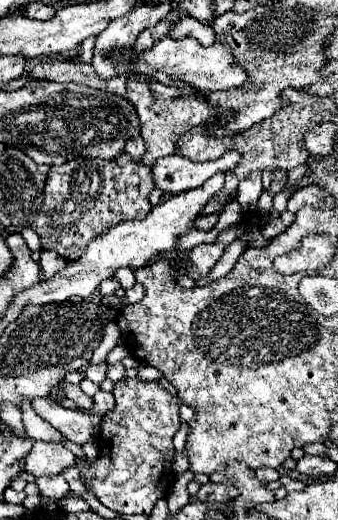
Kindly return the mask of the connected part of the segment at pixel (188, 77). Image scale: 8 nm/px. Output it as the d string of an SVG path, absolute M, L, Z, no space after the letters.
M163 37L161 41L155 43L153 49L147 49L141 55L135 55L131 51L129 55L129 69L139 69L143 73L157 73L159 83L169 83L173 85L171 79L181 79L185 83L191 83L193 87L201 91L227 91L227 89L237 89L243 83L247 83L247 73L235 63L235 57L231 55L231 49L227 49L225 43L215 41L209 47L203 47L197 39L183 37L183 39L171 39Z

